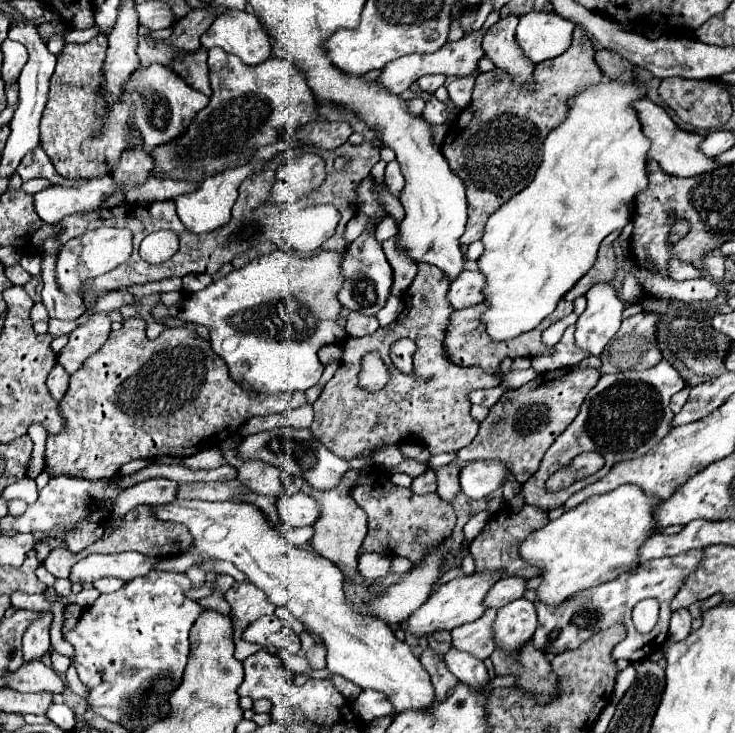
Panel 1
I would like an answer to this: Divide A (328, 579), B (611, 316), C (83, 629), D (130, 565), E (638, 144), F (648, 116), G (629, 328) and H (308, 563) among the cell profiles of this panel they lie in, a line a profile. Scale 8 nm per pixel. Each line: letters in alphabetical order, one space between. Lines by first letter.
A H
B
C
D
E
F
G

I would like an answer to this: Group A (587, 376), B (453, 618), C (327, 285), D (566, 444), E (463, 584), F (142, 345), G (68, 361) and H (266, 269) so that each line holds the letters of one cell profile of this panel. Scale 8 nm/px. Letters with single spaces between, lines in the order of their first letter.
A
B E
C H
D
F
G

